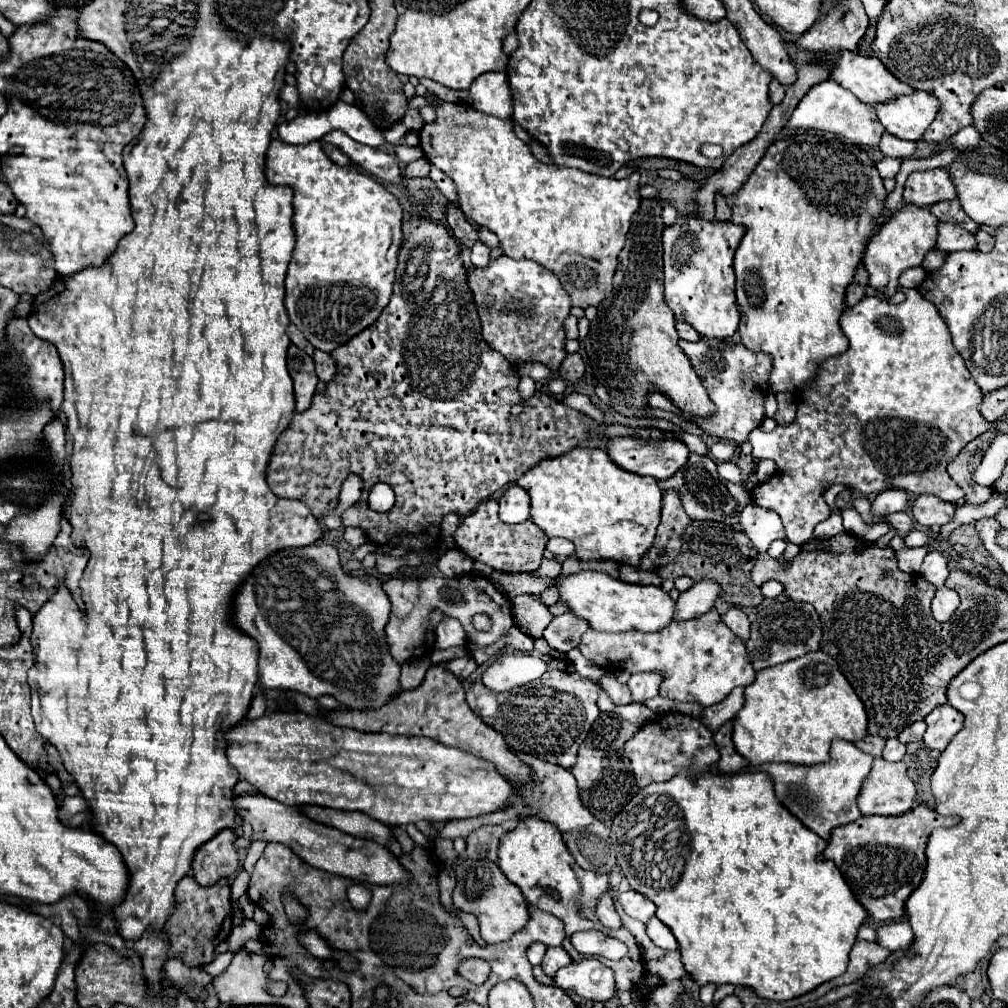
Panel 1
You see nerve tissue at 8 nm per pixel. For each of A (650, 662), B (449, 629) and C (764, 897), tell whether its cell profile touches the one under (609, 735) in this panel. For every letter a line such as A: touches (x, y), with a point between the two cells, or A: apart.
A: apart
B: apart
C: touches (626, 805)

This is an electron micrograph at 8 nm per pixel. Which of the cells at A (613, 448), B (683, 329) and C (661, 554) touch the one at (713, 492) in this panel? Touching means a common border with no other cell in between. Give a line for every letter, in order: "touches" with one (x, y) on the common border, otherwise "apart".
A: touches (679, 468)
B: apart
C: touches (680, 502)

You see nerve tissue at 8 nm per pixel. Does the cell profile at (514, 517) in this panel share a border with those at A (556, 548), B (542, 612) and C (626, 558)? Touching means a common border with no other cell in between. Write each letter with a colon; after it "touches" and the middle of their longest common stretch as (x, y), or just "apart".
A: apart
B: apart
C: touches (529, 498)

